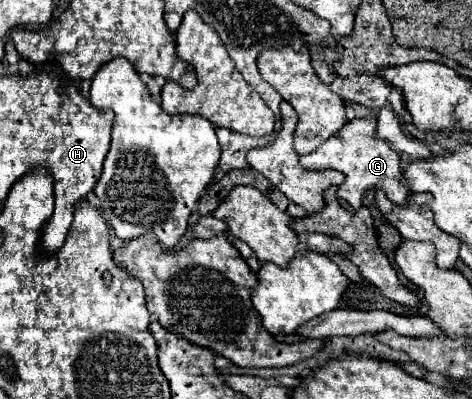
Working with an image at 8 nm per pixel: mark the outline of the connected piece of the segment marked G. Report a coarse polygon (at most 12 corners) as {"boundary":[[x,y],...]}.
{"boundary":[[376,117],[352,119],[300,157],[308,171],[346,175],[338,197],[356,211],[380,187],[408,205],[400,155],[376,133]]}

